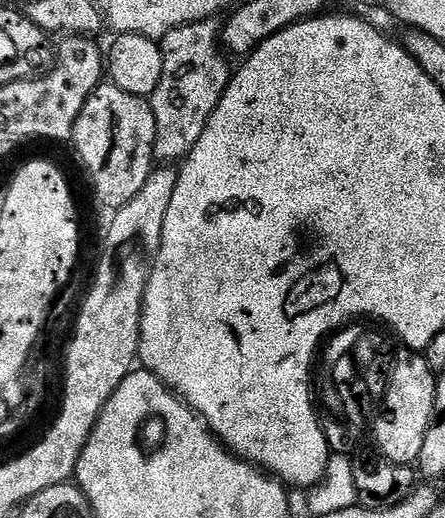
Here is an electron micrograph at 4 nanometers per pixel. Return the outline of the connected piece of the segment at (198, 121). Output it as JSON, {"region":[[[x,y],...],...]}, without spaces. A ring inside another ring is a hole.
{"region":[[[216,19],[200,20],[171,30],[160,40],[163,78],[151,97],[155,114],[153,155],[161,162],[181,162],[199,142],[211,114],[229,85],[231,67],[223,51],[223,28]]]}

